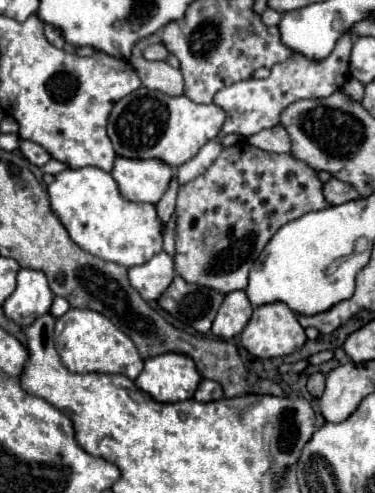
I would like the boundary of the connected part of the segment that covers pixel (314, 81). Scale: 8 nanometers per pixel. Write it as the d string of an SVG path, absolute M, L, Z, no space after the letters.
M343 34L339 38L335 50L331 52L331 56L325 58L325 60L321 60L321 62L309 62L301 54L293 54L285 62L275 64L271 68L271 76L267 76L263 80L249 78L249 80L237 82L233 86L227 86L227 88L219 90L215 94L215 100L213 102L225 110L227 120L225 120L219 136L215 140L207 142L193 160L189 160L187 164L183 164L179 168L179 184L187 184L189 180L201 176L217 160L217 156L223 150L223 144L221 142L223 142L223 138L227 134L239 134L243 138L249 138L249 136L257 134L259 130L277 126L279 124L279 114L291 102L297 102L297 100L303 100L303 98L325 98L325 96L331 96L333 92L341 90L341 86L349 78L349 56L351 56L351 48L353 48L351 36L349 34Z

